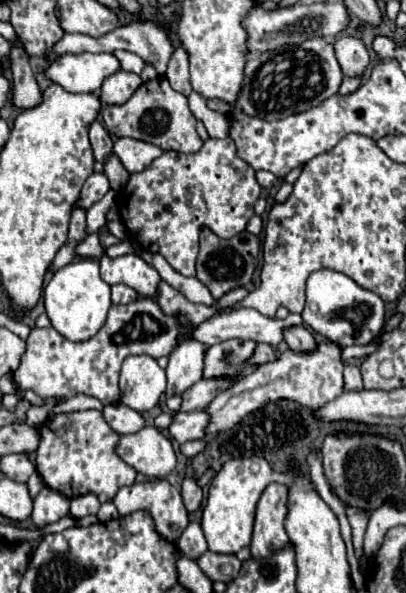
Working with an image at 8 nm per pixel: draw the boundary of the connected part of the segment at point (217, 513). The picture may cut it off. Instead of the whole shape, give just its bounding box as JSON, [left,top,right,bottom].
[202,455,294,553]

